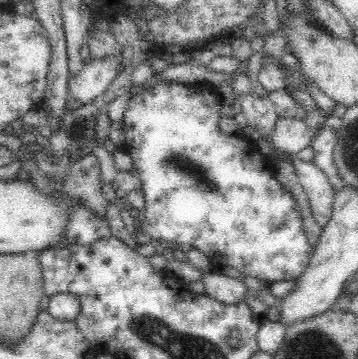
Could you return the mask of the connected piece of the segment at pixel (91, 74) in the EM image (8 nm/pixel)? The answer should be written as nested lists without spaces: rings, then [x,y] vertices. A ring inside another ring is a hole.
[[[118,55],[91,59],[76,77],[69,77],[68,95],[82,103],[90,103],[102,95],[120,74],[121,58]]]

